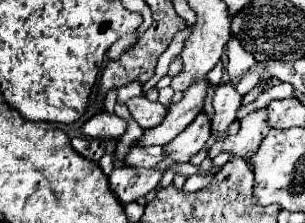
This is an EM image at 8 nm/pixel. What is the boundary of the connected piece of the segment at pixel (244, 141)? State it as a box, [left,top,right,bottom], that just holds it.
[208,109,271,159]

